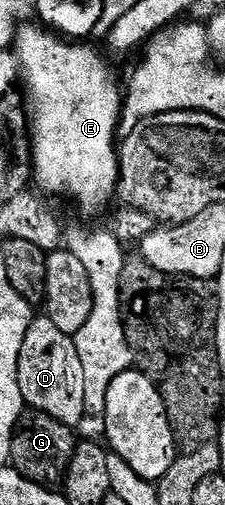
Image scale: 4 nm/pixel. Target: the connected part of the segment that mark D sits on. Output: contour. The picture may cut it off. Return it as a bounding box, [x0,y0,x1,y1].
[18,315,86,427]

